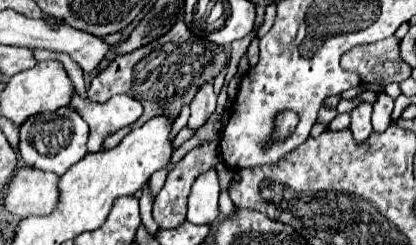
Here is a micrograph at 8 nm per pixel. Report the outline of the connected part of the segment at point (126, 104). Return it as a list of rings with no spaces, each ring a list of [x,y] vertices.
[[[74,95],[70,107],[74,107],[90,127],[90,139],[86,147],[92,153],[102,149],[102,141],[110,133],[130,125],[142,115],[142,105],[138,103],[138,99],[128,95],[116,95],[106,103],[84,101],[78,95]]]

